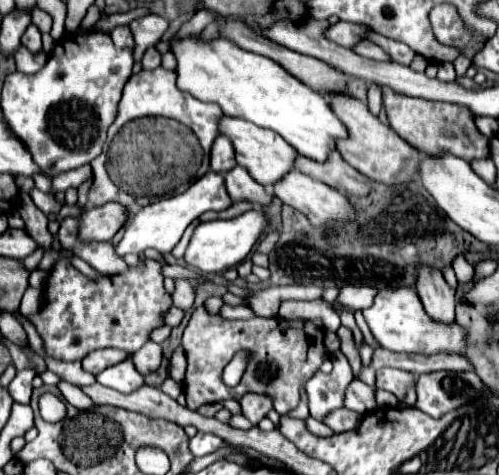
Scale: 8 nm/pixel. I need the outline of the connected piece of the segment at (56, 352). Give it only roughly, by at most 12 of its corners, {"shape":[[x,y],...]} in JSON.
{"shape":[[62,248],[42,308],[44,352],[130,356],[164,326],[162,264],[88,278]]}

